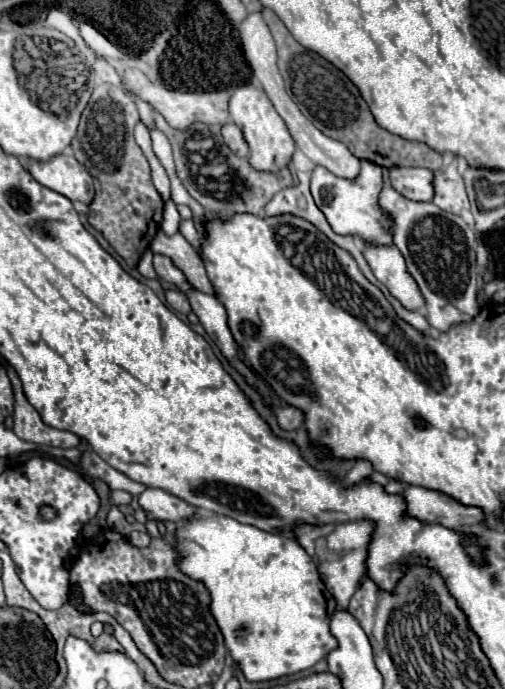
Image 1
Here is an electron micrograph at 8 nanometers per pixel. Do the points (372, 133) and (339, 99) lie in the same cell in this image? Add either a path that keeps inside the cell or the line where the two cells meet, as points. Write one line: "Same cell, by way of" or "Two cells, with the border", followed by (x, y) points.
Same cell, by way of (349, 123)

